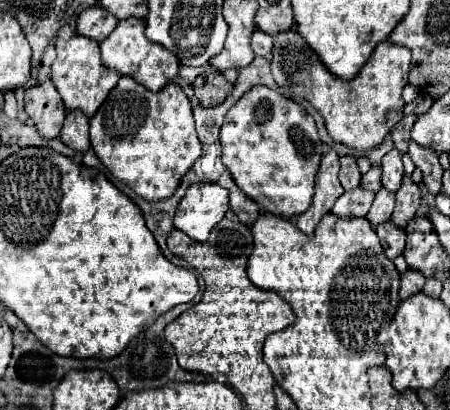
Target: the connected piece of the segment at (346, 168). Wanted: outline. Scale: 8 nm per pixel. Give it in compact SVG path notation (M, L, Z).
M340 157L340 183L344 191L352 191L360 187L360 173L354 157Z

